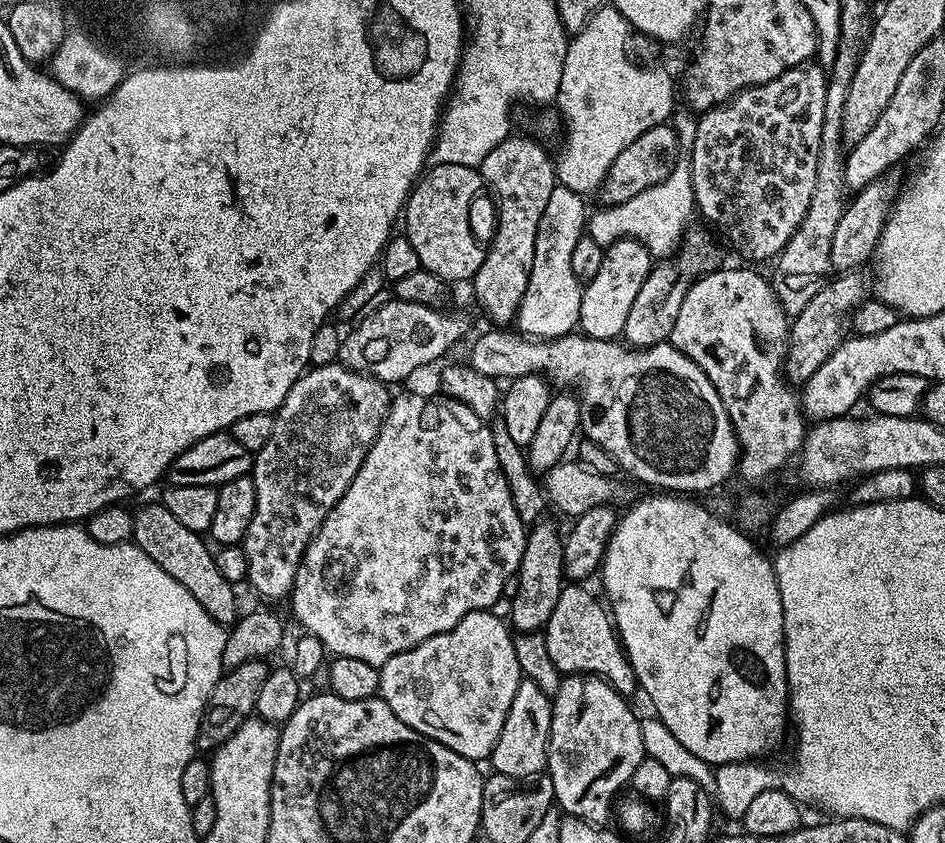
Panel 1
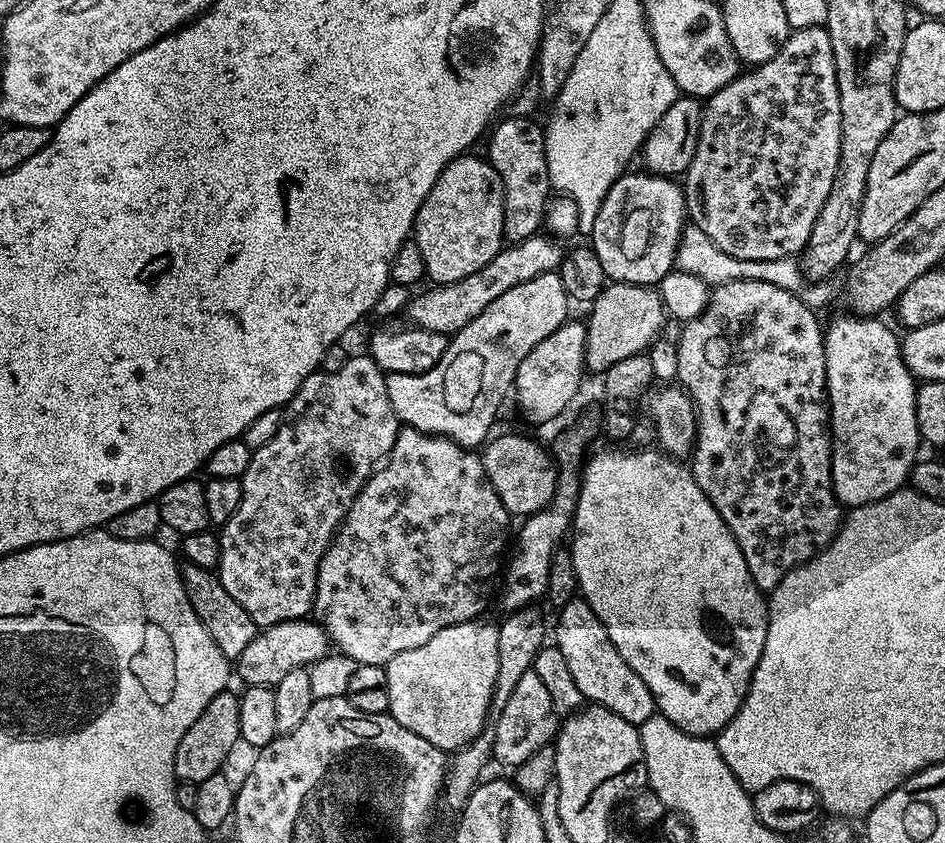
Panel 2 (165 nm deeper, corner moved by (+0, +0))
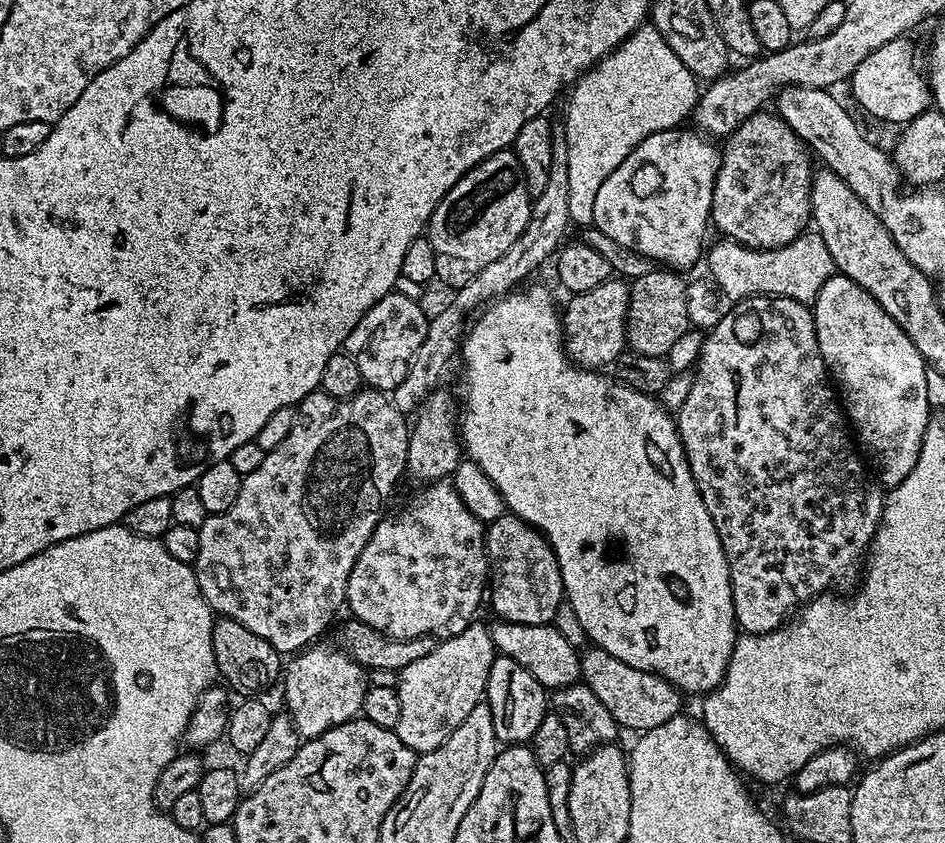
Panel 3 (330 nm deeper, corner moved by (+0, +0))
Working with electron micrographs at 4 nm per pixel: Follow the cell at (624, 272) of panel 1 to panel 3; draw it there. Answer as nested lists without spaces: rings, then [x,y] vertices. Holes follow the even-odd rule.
[[[683,127],[667,128],[665,132],[650,134],[650,138],[638,145],[626,162],[602,182],[598,198],[594,198],[592,219],[594,227],[614,238],[614,242],[622,242],[622,246],[630,246],[630,250],[672,270],[692,268],[699,260],[701,263],[706,248],[704,231],[710,228],[712,195],[721,160],[721,153],[712,145],[715,143],[711,139],[701,138],[692,130],[684,131]]]

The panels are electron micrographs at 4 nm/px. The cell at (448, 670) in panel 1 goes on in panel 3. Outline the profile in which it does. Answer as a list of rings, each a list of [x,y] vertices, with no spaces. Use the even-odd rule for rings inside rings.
[[[473,622],[466,630],[462,630],[462,634],[441,639],[436,648],[430,650],[430,654],[426,654],[424,658],[418,658],[418,662],[410,662],[410,666],[399,672],[400,684],[395,685],[398,703],[401,706],[394,729],[398,738],[402,738],[402,742],[417,754],[432,752],[438,746],[442,746],[442,742],[446,742],[446,738],[450,738],[450,734],[454,734],[454,730],[462,726],[466,714],[470,714],[470,710],[474,710],[474,706],[485,699],[490,666],[495,662],[497,655],[491,631],[487,627],[483,628],[479,622]]]

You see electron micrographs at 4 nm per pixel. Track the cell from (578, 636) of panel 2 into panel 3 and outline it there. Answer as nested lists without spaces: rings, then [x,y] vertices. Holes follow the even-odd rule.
[[[588,646],[580,657],[580,674],[582,683],[594,690],[594,695],[606,710],[615,718],[621,729],[629,728],[632,734],[646,730],[654,730],[654,726],[662,726],[662,722],[670,722],[670,718],[681,715],[680,699],[682,693],[668,680],[658,674],[638,670],[634,666],[626,666],[614,654],[605,648]]]

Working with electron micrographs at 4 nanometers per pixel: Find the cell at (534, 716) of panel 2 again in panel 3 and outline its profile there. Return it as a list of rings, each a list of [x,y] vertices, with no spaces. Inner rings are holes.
[[[497,655],[490,666],[486,703],[490,706],[490,714],[494,714],[494,734],[501,745],[527,745],[532,739],[534,730],[538,730],[542,718],[550,711],[550,696],[544,687],[526,670],[526,666],[518,666],[514,658]]]

